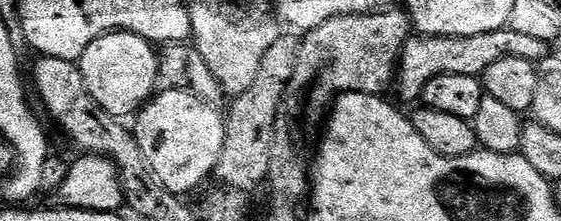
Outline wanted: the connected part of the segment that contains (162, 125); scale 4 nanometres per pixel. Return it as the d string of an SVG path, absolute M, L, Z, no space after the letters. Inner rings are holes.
M167 88L148 100L134 117L133 131L135 140L141 146L141 154L145 154L149 166L153 166L157 178L165 182L170 192L188 194L218 164L220 167L228 147L229 129L224 113L219 111L216 105L205 103L191 92Z

